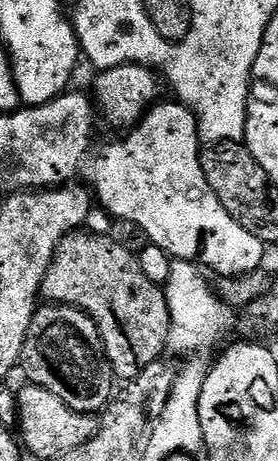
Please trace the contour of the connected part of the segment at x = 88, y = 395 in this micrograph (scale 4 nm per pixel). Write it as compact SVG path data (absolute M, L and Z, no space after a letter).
M44 304L37 309L20 357L20 366L31 385L54 392L62 404L76 412L99 415L114 397L114 375L102 336L92 317L73 306Z

